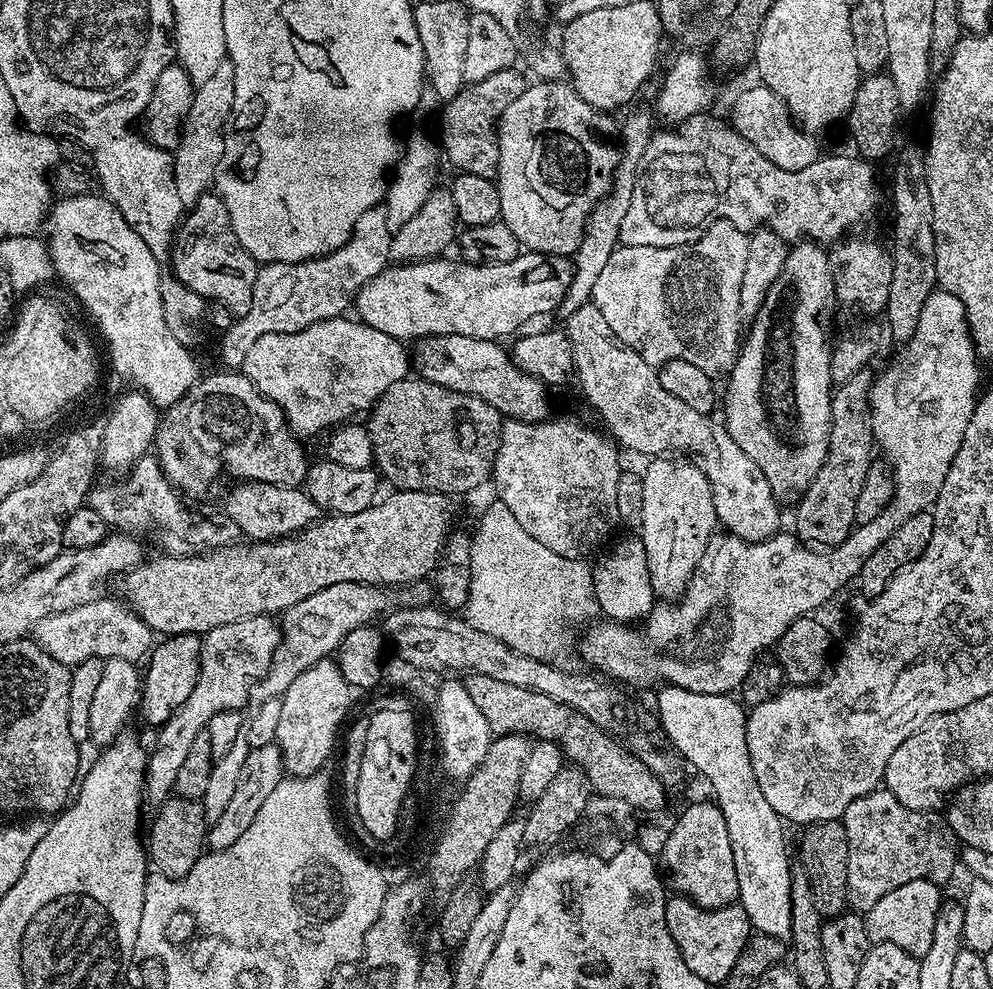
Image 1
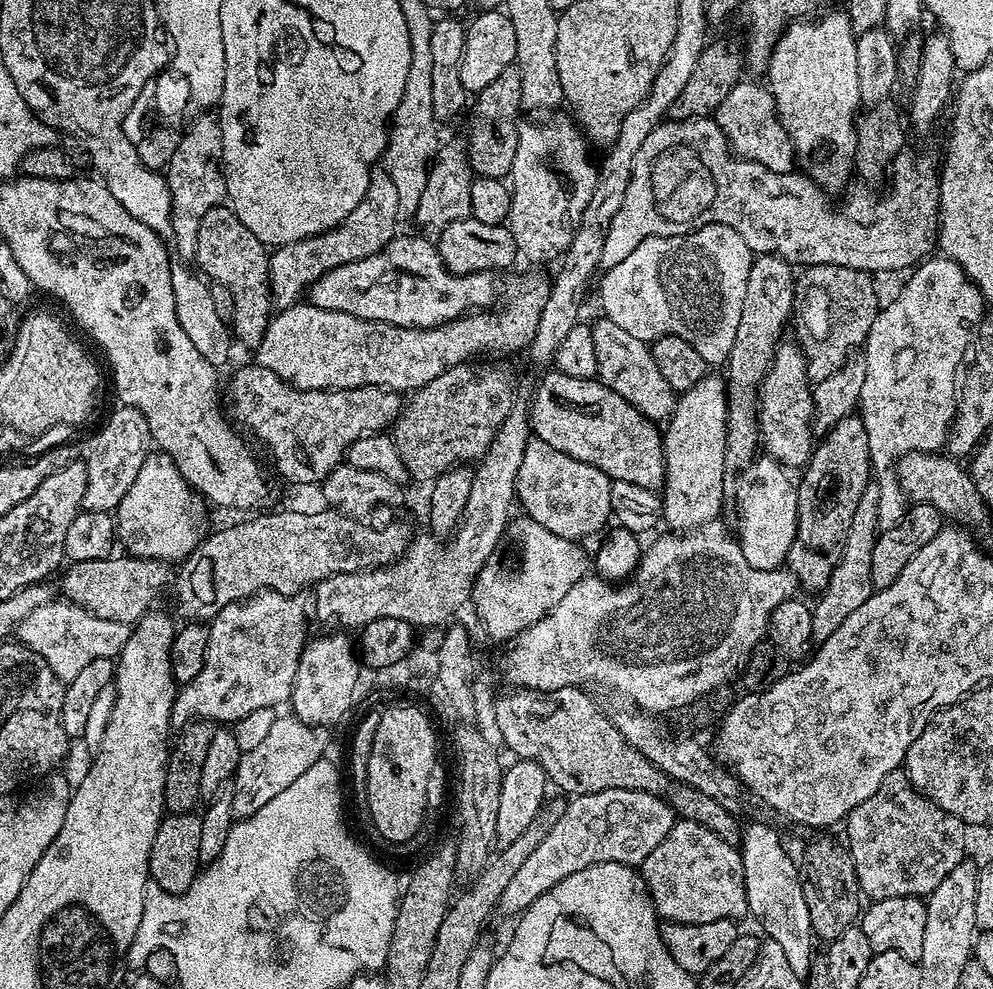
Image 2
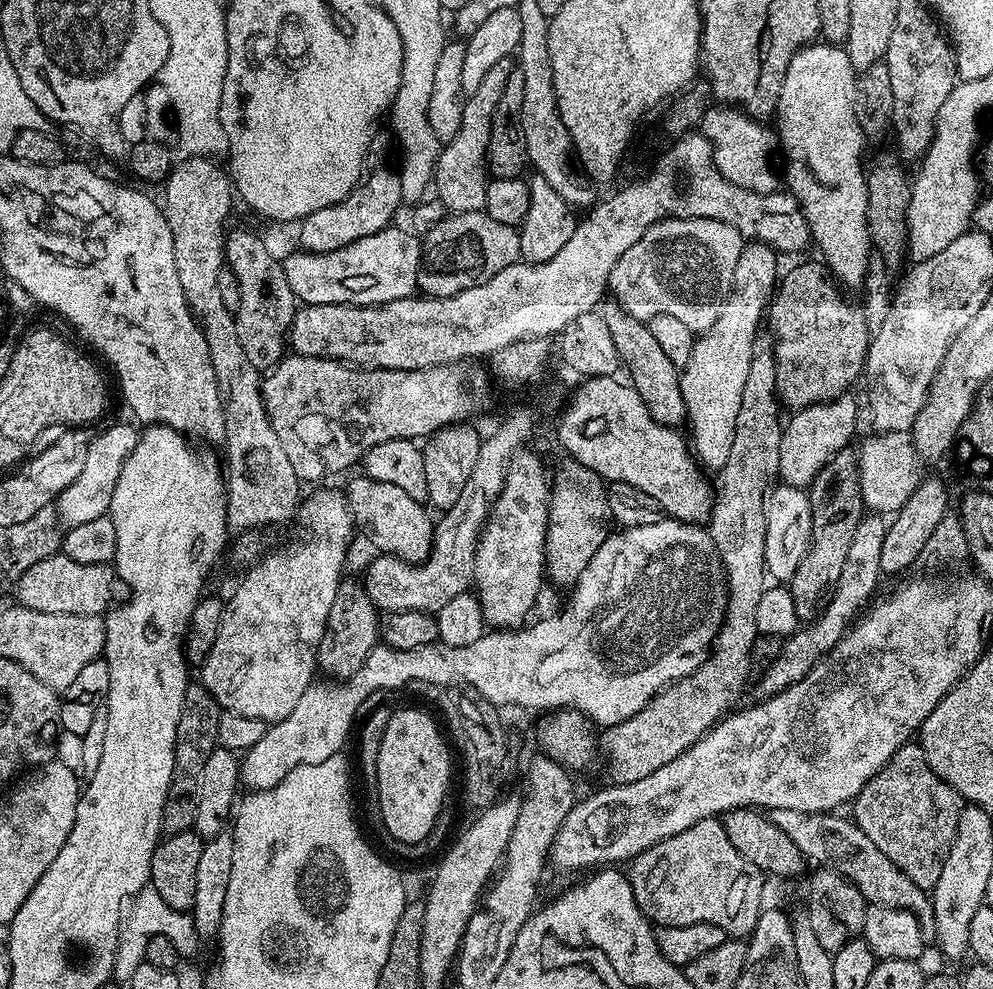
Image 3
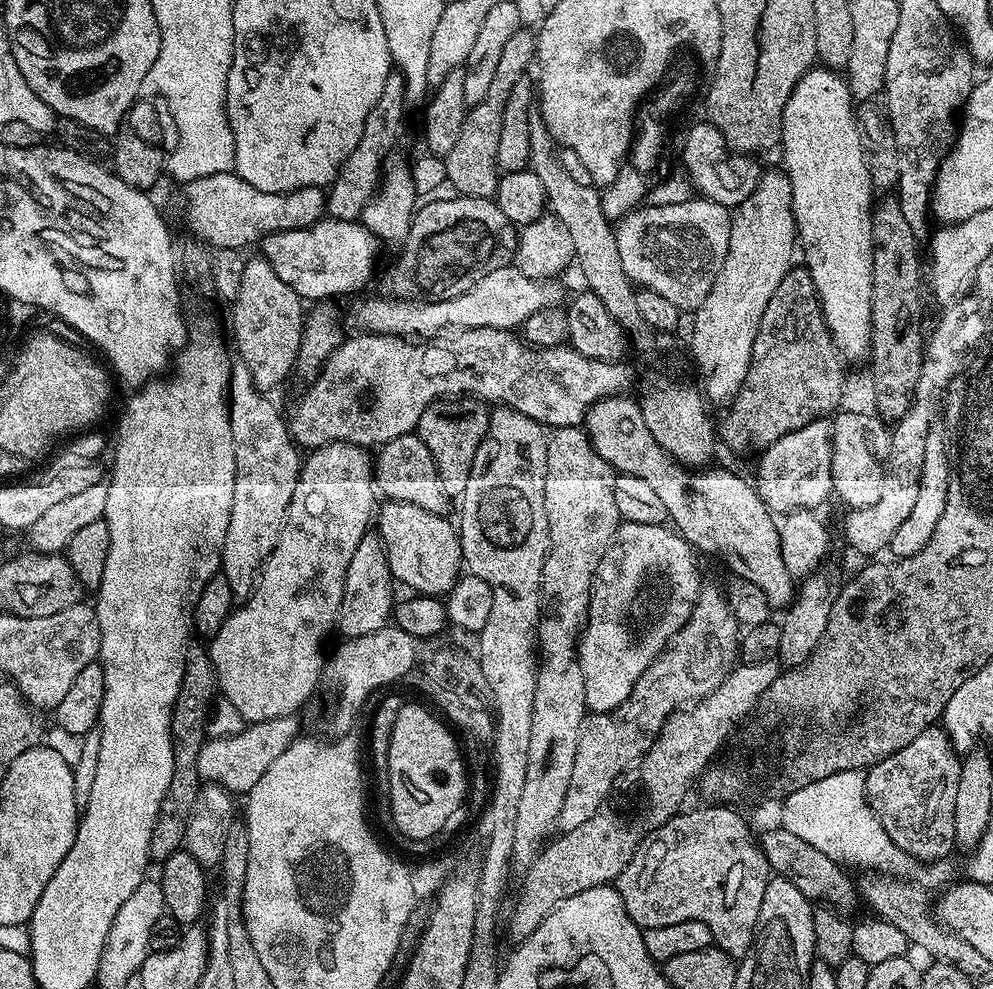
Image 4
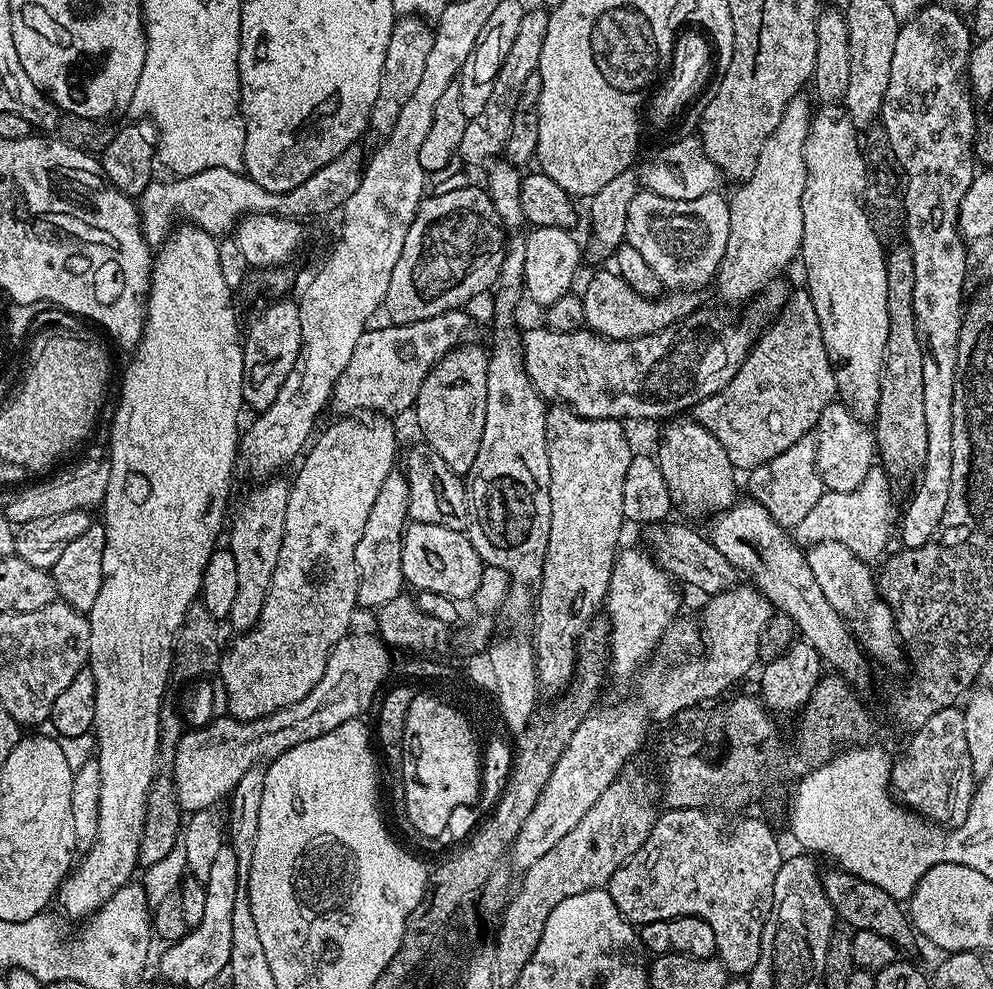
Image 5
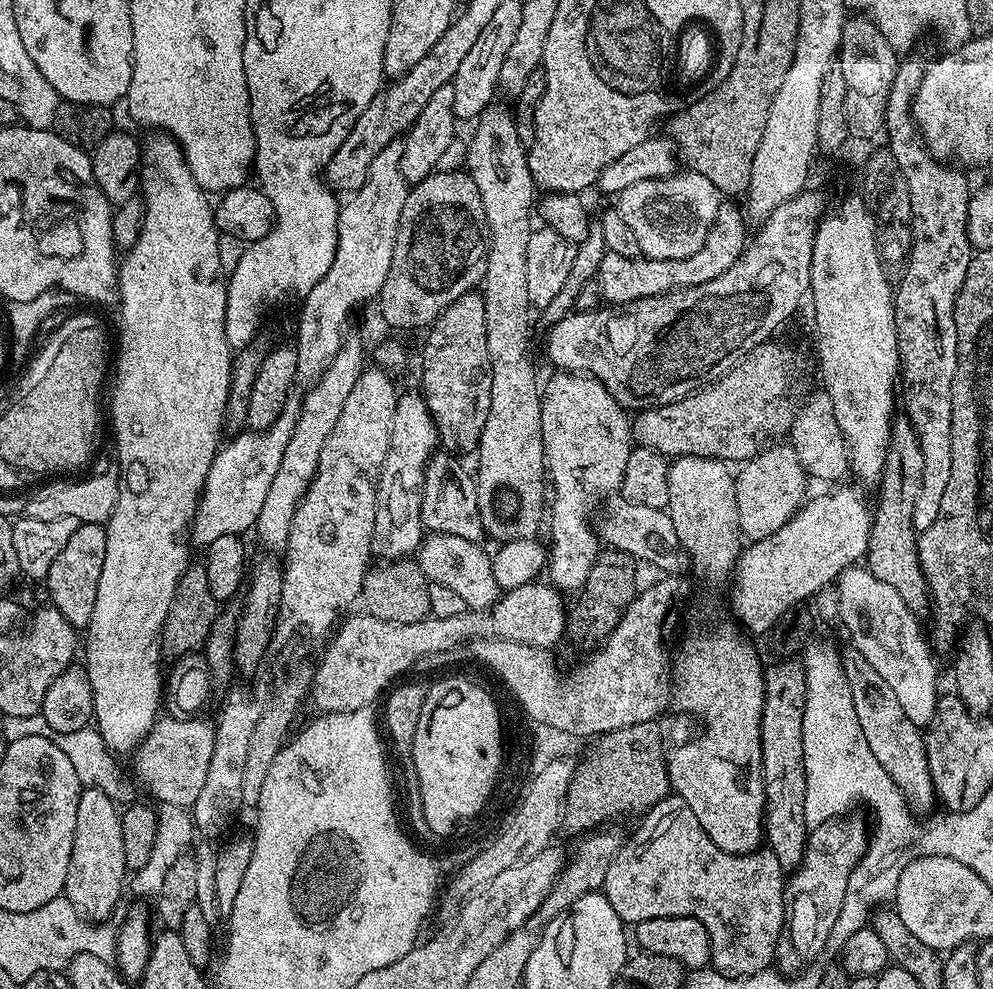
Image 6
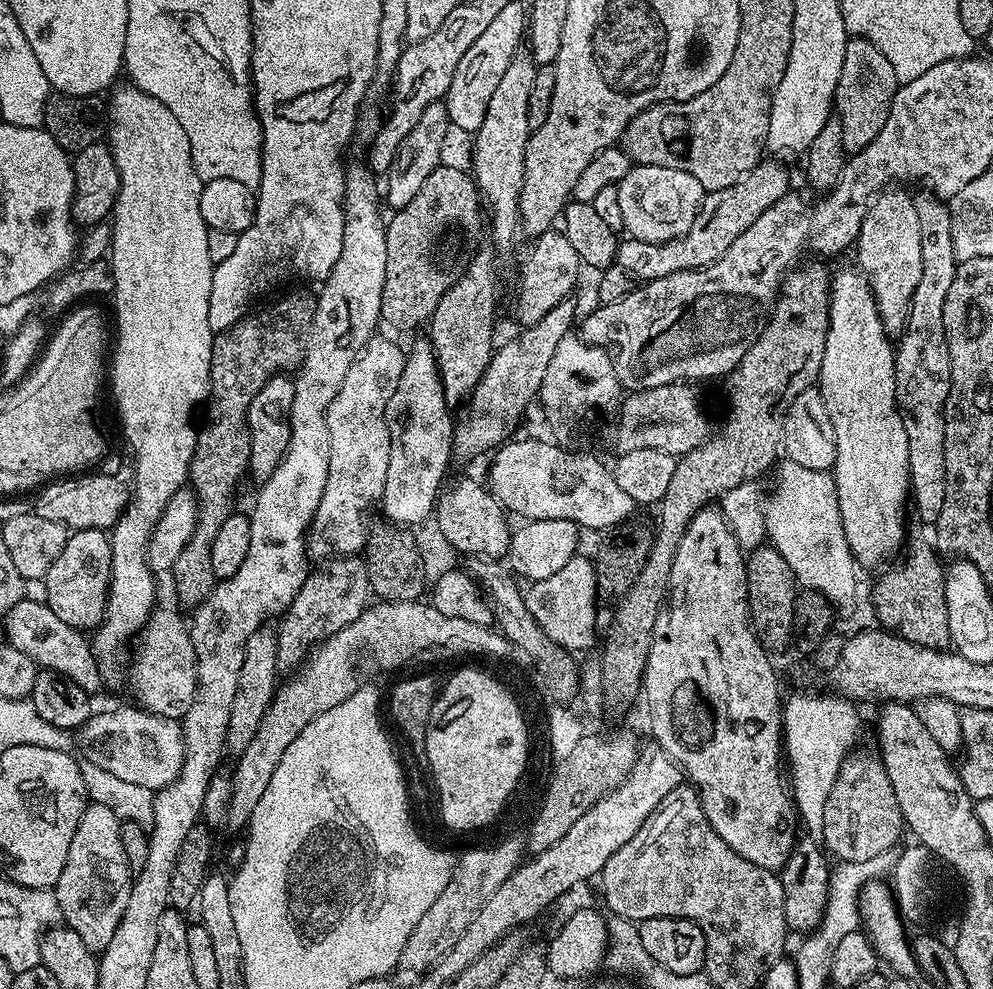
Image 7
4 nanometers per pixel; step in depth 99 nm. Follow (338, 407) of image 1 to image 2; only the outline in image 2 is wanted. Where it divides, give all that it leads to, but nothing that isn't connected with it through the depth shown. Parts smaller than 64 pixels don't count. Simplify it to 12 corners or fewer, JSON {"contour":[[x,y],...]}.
{"contour":[[549,277],[501,312],[403,328],[307,302],[254,360],[304,390],[408,394],[472,352],[527,349]]}

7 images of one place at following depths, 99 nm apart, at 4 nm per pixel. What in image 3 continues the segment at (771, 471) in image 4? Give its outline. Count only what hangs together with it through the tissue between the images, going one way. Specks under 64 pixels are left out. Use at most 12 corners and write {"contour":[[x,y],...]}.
{"contour":[[845,394],[793,411],[779,479],[809,487],[856,432]]}

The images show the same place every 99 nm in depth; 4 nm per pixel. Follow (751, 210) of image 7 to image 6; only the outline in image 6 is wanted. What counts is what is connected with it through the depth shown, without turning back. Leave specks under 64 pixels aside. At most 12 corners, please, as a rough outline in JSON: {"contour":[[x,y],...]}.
{"contour":[[721,203],[704,248],[685,260],[607,251],[598,292],[623,306],[726,274],[746,216]]}

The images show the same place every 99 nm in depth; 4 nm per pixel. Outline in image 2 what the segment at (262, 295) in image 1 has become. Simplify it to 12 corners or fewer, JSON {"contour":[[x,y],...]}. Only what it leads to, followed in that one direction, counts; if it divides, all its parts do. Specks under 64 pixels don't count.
{"contour":[[373,174],[354,210],[268,258],[277,309],[398,234],[394,182]]}

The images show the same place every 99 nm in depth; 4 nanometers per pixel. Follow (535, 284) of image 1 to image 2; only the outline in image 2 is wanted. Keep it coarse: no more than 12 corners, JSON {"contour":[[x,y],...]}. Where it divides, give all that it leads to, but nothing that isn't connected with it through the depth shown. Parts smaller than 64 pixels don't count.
{"contour":[[424,236],[322,274],[307,303],[403,328],[493,307]]}

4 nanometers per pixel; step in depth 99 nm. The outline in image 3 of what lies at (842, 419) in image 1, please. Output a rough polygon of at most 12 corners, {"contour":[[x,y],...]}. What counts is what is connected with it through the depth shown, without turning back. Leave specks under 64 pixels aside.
{"contour":[[856,452],[807,489],[812,541],[790,581],[794,610],[826,610],[866,515]]}

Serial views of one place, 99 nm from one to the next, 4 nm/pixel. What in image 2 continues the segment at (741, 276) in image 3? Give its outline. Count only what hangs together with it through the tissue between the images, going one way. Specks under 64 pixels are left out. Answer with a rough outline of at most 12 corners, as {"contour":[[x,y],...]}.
{"contour":[[723,375],[679,393],[663,429],[662,520],[717,519],[724,504]]}

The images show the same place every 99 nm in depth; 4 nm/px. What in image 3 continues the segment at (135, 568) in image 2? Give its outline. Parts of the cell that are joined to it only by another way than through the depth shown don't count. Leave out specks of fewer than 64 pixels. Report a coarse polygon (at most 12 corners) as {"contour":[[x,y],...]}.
{"contour":[[57,554],[15,583],[21,608],[103,617],[126,589],[112,564]]}

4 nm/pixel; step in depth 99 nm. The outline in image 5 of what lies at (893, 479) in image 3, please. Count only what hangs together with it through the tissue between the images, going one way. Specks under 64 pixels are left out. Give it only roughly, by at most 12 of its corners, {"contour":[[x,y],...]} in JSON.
{"contour":[[846,405],[814,435],[825,489],[856,490],[878,460],[873,429]]}

